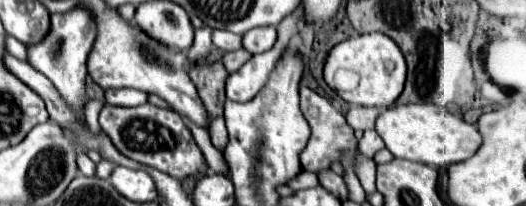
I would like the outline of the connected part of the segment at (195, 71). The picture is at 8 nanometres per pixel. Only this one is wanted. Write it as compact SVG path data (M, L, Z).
M217 61L213 67L207 67L207 63L195 65L189 69L189 77L197 87L197 93L209 113L209 117L223 115L223 103L225 103L225 79L227 71L221 61Z

